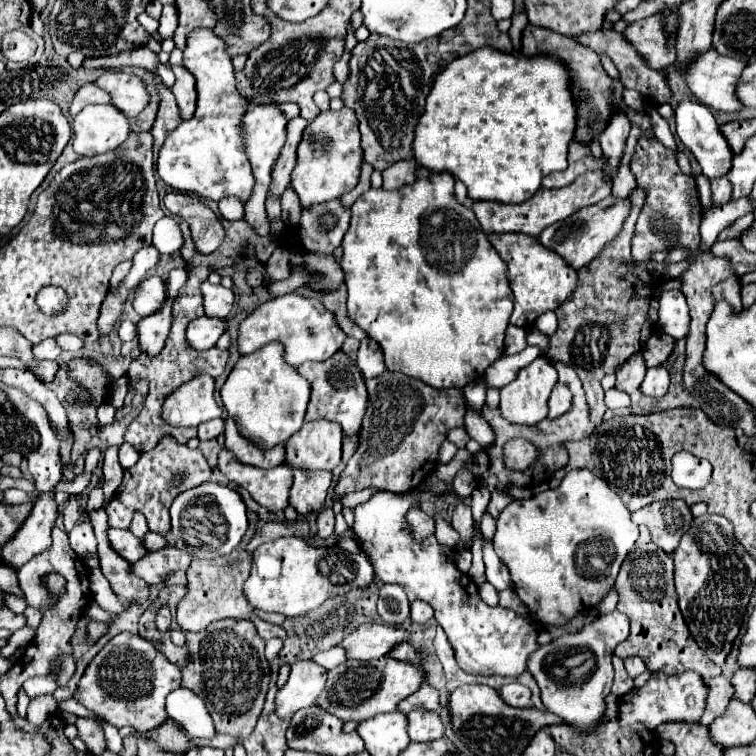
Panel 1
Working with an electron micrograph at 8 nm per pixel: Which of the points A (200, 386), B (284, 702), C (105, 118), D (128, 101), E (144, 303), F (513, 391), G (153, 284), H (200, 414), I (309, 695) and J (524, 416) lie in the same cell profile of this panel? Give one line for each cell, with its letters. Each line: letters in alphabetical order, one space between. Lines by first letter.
A H
B I
C
D
E G
F J

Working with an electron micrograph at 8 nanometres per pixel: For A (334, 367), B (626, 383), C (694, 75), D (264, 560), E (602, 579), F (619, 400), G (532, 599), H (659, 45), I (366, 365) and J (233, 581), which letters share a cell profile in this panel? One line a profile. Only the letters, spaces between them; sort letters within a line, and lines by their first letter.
A
B
C
D
E G
F
H
I
J

